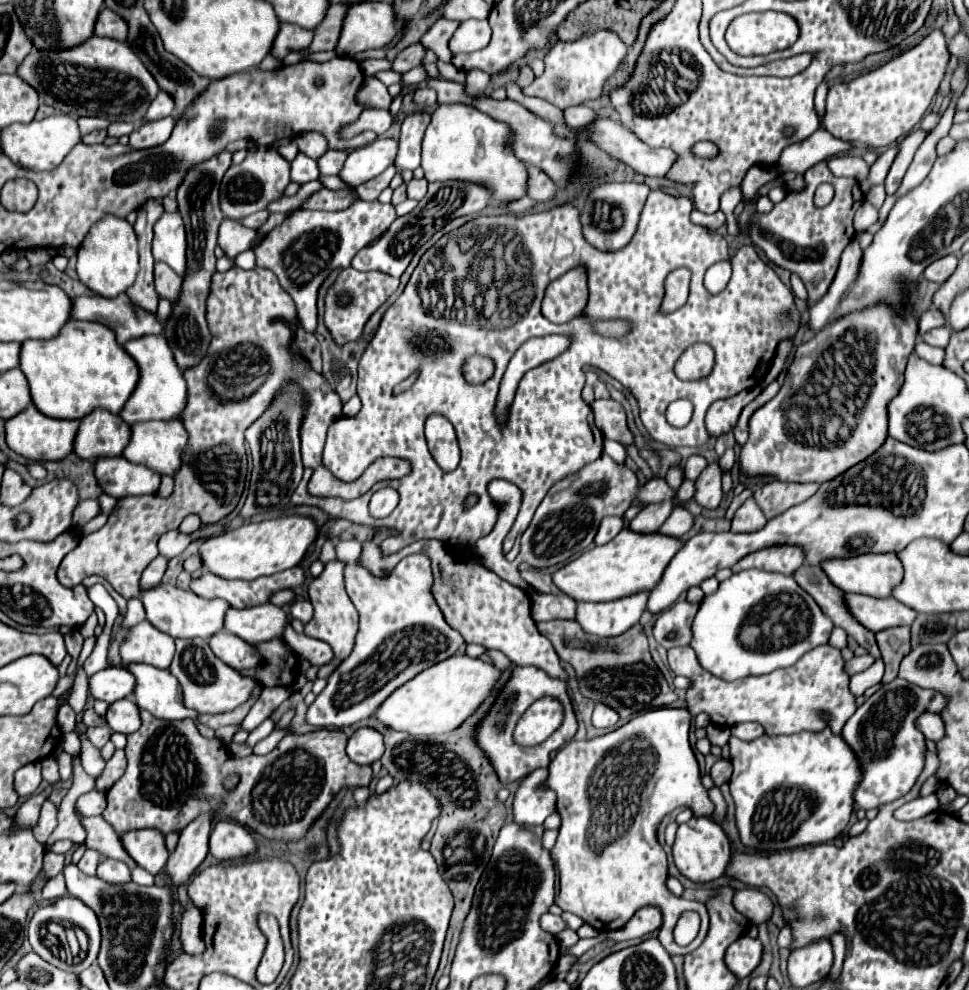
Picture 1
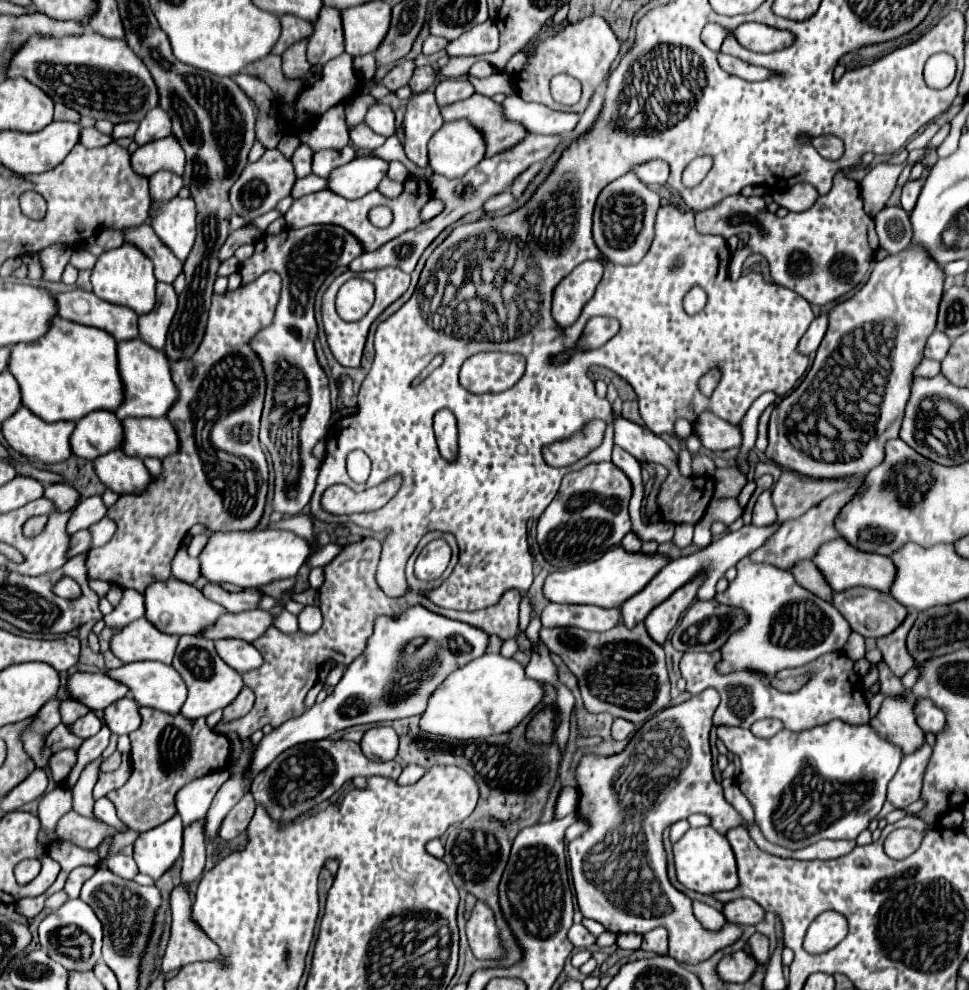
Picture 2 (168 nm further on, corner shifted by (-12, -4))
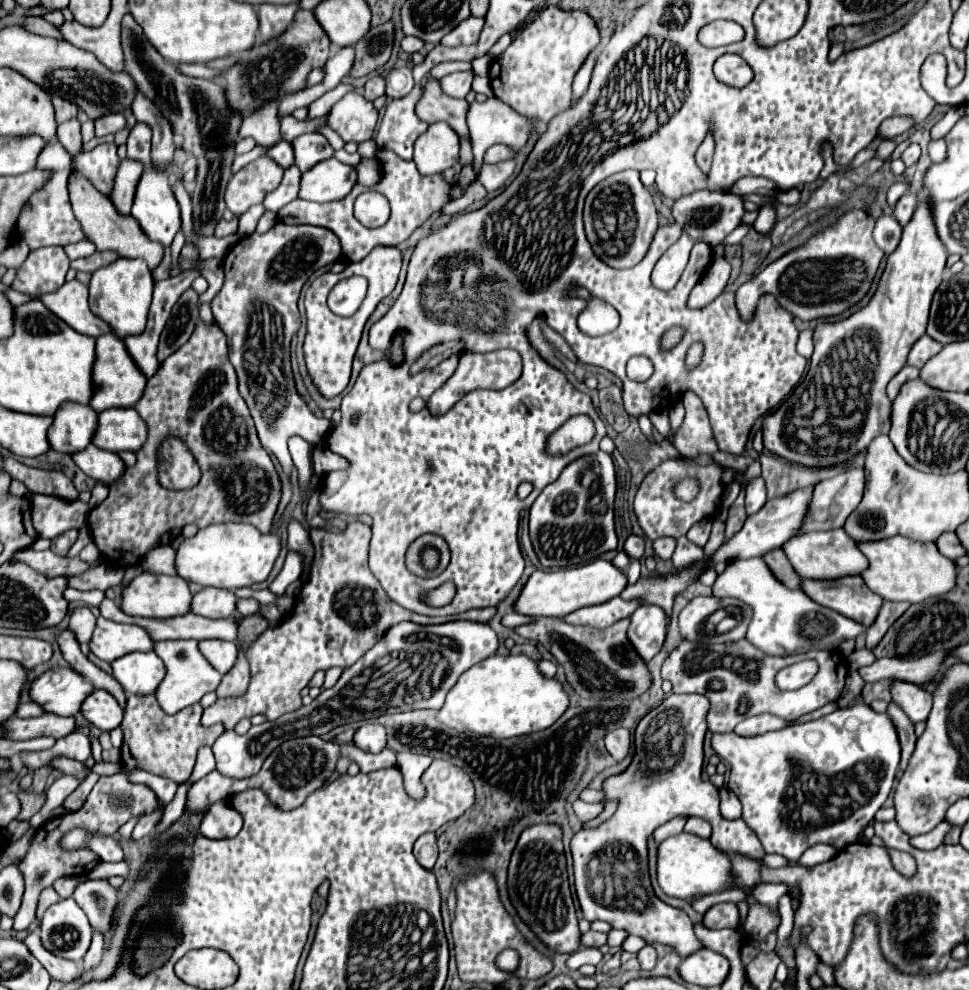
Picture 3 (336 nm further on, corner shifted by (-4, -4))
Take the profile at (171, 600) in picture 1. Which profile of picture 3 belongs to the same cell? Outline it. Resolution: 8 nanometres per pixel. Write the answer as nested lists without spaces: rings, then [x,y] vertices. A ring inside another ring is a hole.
[[[142,572],[140,576],[136,576],[118,594],[118,598],[120,598],[120,608],[128,616],[156,618],[156,620],[184,616],[190,612],[190,606],[192,606],[192,594],[190,594],[184,578],[180,578],[180,576],[158,576],[158,574],[150,574],[150,572]]]

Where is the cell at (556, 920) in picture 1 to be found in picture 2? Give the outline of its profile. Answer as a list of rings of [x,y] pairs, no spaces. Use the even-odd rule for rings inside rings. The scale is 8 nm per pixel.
[[[574,924],[568,932],[568,938],[576,948],[588,948],[588,946],[596,944],[596,936],[590,934],[582,924]]]

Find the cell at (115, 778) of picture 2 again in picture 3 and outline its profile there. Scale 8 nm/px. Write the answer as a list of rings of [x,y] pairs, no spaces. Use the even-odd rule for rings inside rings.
[[[91,772],[75,790],[70,794],[63,803],[65,808],[68,810],[76,811],[82,807],[88,794],[91,792],[92,788],[98,782],[98,776],[96,773]]]

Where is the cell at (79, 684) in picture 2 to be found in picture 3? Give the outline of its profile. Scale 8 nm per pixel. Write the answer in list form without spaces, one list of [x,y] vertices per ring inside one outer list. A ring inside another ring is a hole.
[[[50,668],[46,674],[32,680],[28,690],[34,702],[38,702],[46,712],[74,716],[80,712],[84,696],[90,696],[96,688],[72,668]]]

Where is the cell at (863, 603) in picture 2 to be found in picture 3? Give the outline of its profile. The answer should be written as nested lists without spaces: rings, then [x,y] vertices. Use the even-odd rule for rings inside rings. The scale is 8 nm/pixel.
[[[844,576],[840,580],[806,578],[802,582],[802,590],[820,606],[836,610],[864,628],[870,628],[876,622],[884,604],[884,600],[864,584],[862,576]]]

